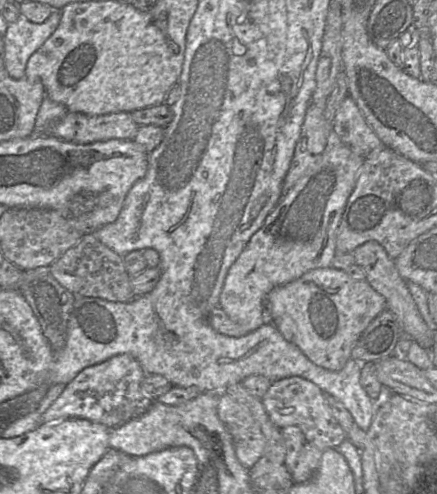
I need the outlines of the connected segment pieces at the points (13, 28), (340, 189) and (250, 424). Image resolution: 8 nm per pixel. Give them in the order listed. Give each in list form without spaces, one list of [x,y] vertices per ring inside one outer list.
[[[61,9],[54,11],[46,21],[33,23],[20,16],[14,23],[9,23],[3,36],[4,65],[14,79],[25,77],[26,65],[31,55],[56,31],[61,20]]]
[[[332,130],[322,155],[282,196],[229,268],[219,307],[231,320],[247,331],[254,331],[264,324],[262,302],[272,289],[292,282],[311,270],[331,267],[337,253],[336,231],[365,159]]]
[[[221,393],[218,416],[230,432],[239,462],[250,469],[263,455],[266,439],[247,407]]]

